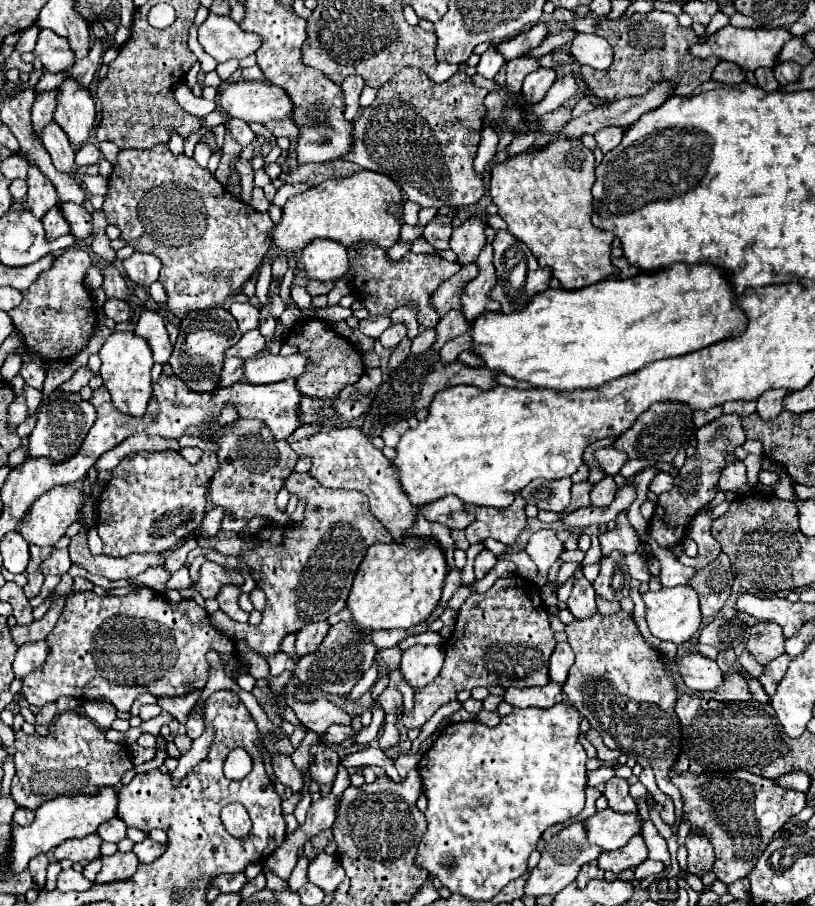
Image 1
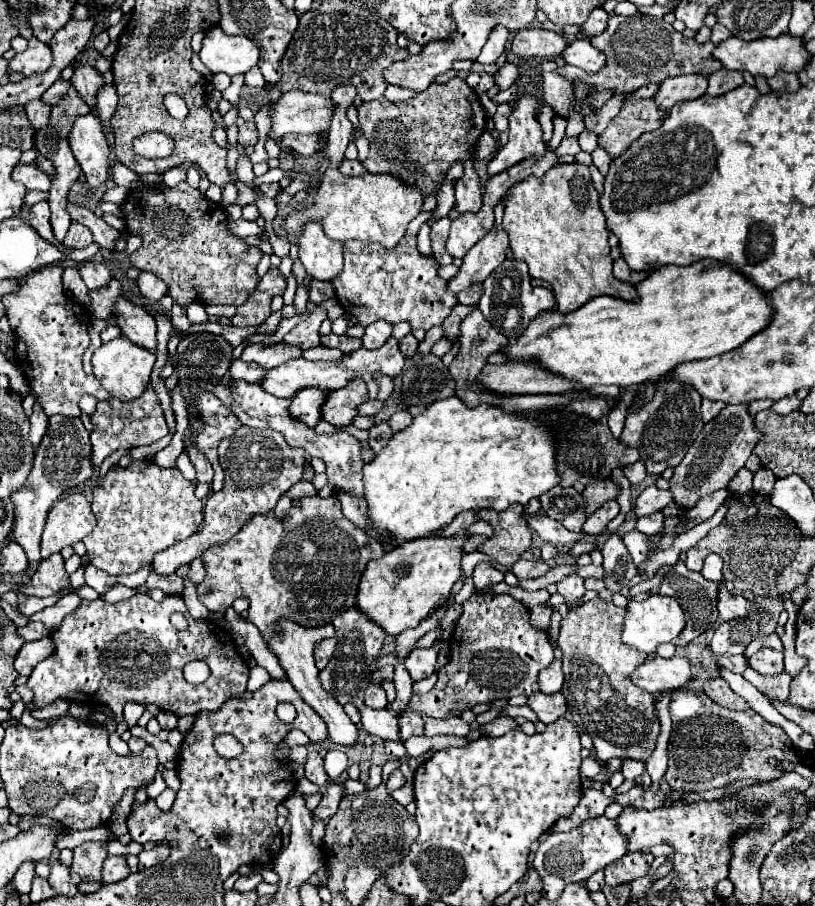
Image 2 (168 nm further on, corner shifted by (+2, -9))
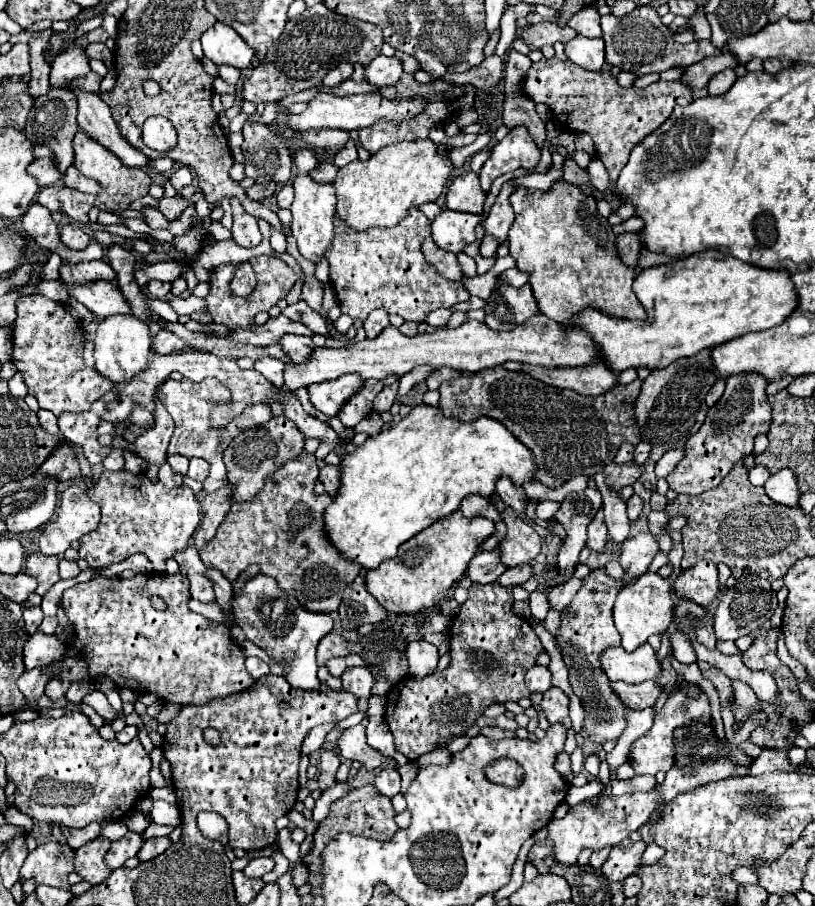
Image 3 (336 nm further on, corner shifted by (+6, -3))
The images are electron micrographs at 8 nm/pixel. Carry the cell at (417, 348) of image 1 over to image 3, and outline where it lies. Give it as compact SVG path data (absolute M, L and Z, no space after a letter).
M434 310L434 314L428 314L426 322L428 322L432 328L444 328L450 316L452 316L452 310Z

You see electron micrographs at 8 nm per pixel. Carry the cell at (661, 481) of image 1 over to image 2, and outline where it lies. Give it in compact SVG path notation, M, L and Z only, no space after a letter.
M648 486L636 498L634 512L636 512L636 516L648 516L648 514L664 510L670 502L672 502L672 492L670 490L658 490L656 486Z

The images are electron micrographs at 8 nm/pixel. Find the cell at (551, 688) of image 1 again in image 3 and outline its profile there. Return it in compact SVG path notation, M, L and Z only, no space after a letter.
M550 688L544 692L540 708L544 710L550 724L562 722L568 716L568 696L560 688Z

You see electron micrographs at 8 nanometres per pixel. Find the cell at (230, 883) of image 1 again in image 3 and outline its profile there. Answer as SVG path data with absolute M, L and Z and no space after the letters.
M254 858L244 868L244 874L246 874L246 878L260 878L266 872L270 872L272 868L274 868L274 860L272 858Z

